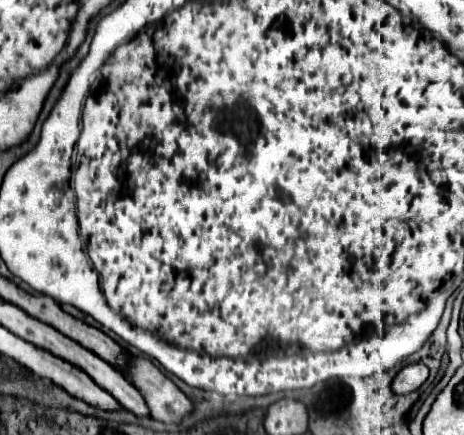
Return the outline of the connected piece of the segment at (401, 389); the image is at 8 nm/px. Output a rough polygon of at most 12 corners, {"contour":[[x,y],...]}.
{"contour":[[422,363],[406,365],[392,381],[396,395],[416,391],[428,379]]}

